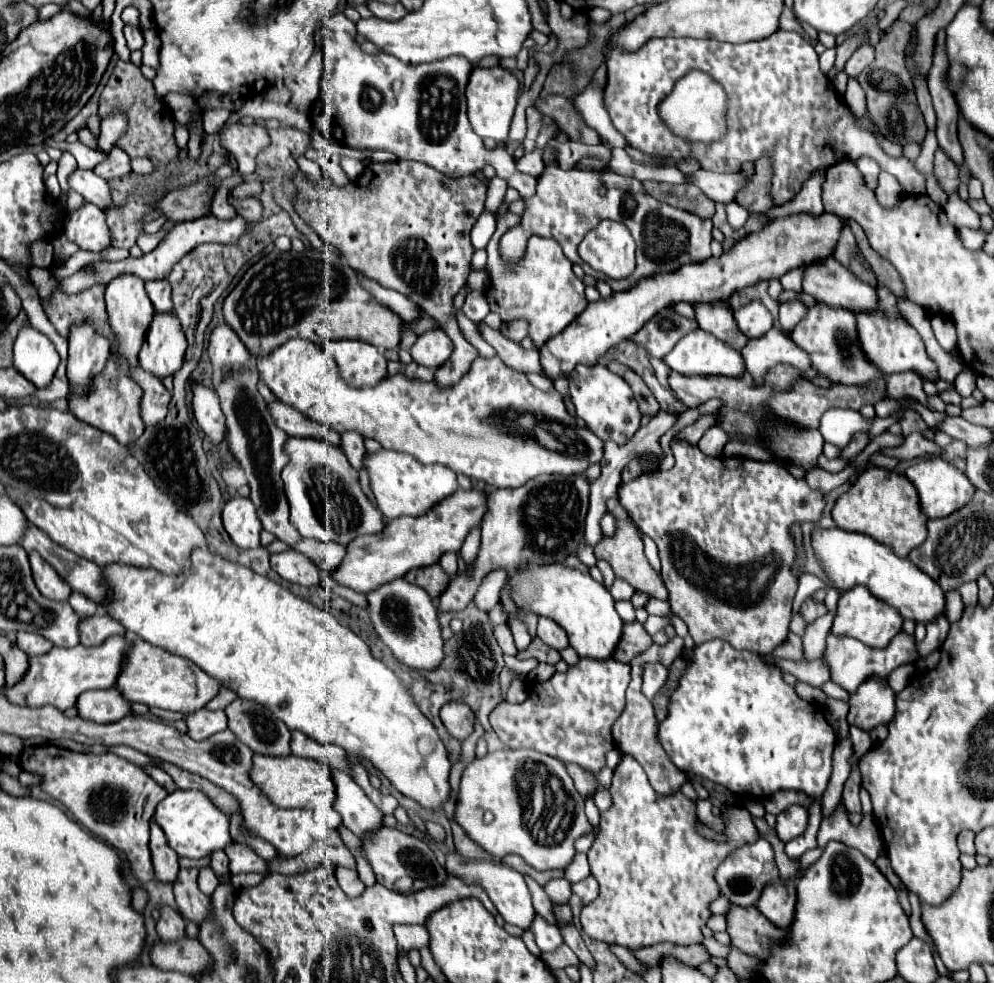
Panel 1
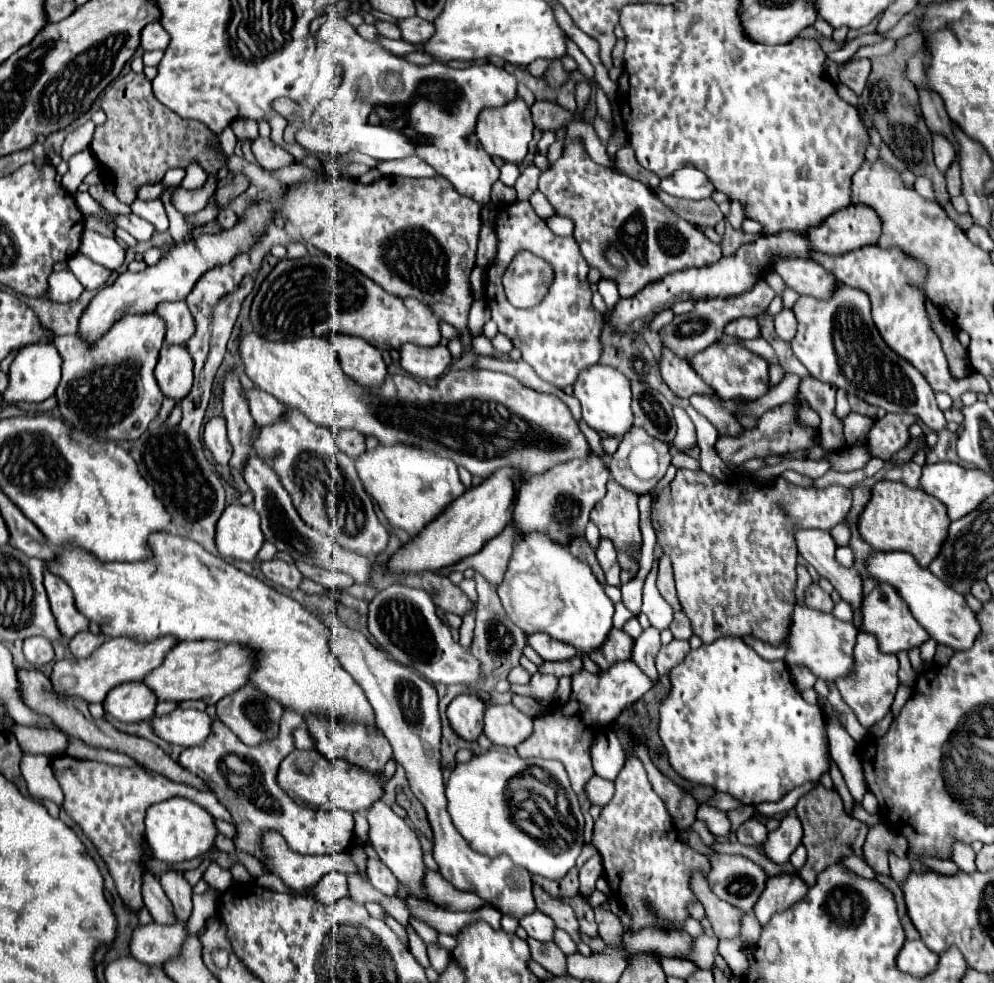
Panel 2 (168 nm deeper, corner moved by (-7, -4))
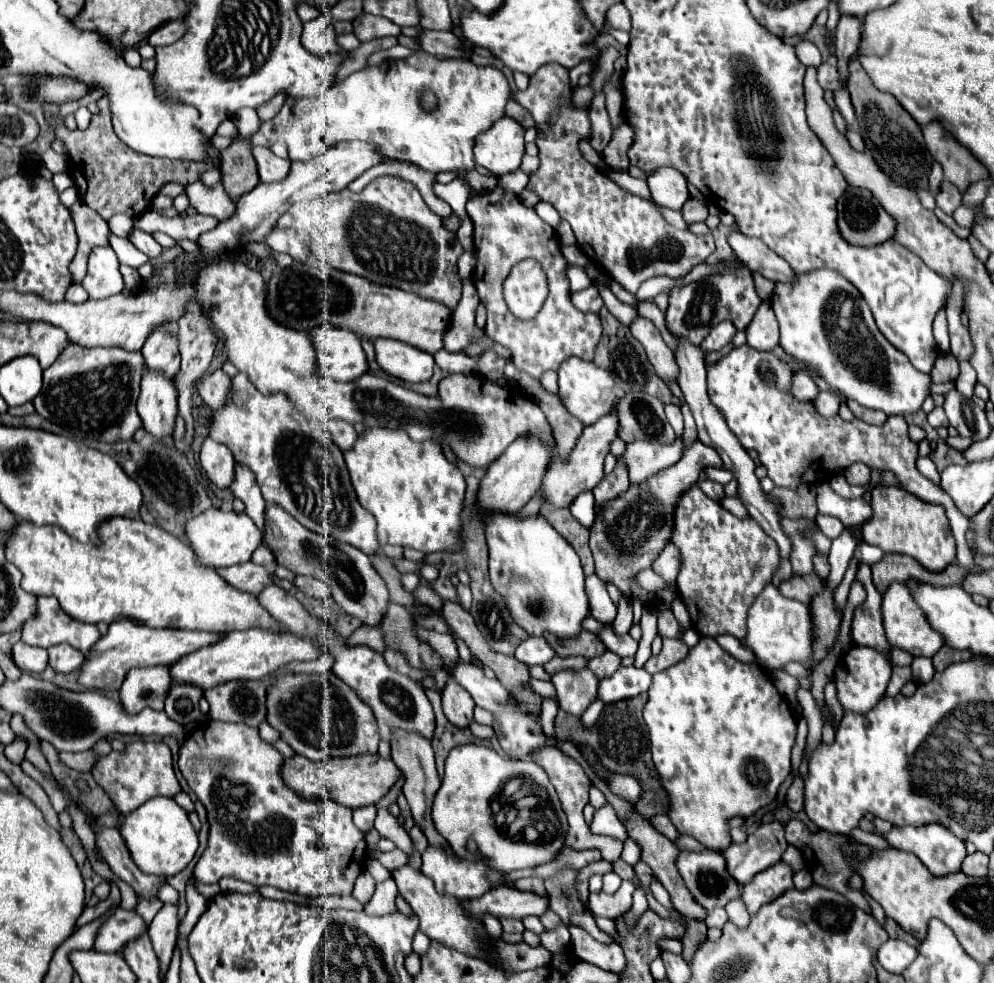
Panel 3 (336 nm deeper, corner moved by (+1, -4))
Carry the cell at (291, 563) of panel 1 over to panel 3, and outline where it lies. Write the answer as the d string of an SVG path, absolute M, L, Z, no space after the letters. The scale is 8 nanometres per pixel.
M244 562L244 564L236 564L236 566L228 566L228 568L220 568L218 570L220 578L226 580L230 586L242 590L242 592L250 592L256 594L260 592L266 584L272 584L270 580L270 572L264 566L256 566L252 562Z

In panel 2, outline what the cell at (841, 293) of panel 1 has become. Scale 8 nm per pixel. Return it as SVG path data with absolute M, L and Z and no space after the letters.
M802 258L776 260L772 268L782 276L788 288L796 290L798 294L828 300L828 296L836 292L838 280L832 278L832 274L824 270L820 264L814 264L814 260L802 260Z

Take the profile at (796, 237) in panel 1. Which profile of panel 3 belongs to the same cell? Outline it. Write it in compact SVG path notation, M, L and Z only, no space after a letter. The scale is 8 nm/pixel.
M850 186L838 200L838 228L854 246L876 246L896 234L896 220L866 190Z

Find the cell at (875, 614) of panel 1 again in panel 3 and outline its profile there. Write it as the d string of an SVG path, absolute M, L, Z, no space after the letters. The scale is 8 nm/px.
M902 582L890 584L888 592L882 598L882 612L884 612L884 628L886 628L886 638L892 646L898 646L902 650L908 650L912 656L928 656L932 658L942 646L944 646L944 636L940 636L926 620L922 608L916 604L916 600L910 594L910 588Z

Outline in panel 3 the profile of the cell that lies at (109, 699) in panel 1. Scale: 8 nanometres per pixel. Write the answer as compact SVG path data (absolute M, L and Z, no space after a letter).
M170 666L132 668L132 672L128 672L120 690L120 700L130 714L136 714L144 708L164 710L164 700L172 686L168 668Z

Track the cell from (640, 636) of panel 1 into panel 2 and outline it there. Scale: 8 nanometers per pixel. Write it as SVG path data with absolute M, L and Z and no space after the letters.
M614 628L608 636L608 640L604 642L602 648L598 648L596 652L590 652L588 656L602 668L602 670L608 670L612 664L616 662L624 662L624 660L630 660L630 654L632 654L632 644L634 644L634 638L630 634L626 634L624 630L618 630Z

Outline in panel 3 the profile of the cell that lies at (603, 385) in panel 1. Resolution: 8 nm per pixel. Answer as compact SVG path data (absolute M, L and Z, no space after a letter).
M580 358L564 360L564 364L560 364L560 368L558 368L558 396L560 396L562 404L566 406L566 410L572 416L576 416L584 426L594 424L600 416L608 414L616 402L612 376L604 368L596 366L594 362L586 362Z

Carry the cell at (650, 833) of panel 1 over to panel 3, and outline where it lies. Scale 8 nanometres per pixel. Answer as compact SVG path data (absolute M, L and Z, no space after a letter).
M612 774L612 780L610 780L610 790L612 794L616 796L622 796L624 800L628 802L636 802L642 794L642 788L640 788L640 782L634 778L634 776L624 776L624 774Z

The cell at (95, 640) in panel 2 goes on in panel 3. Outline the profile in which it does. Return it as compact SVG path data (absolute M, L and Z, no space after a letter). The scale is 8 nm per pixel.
M58 644L48 648L48 656L50 656L50 666L54 668L54 672L60 672L60 674L74 672L84 662L84 656L68 644Z

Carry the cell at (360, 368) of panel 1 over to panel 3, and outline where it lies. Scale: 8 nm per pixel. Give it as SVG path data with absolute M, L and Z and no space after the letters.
M320 324L310 330L310 334L316 350L316 372L322 378L348 382L356 380L356 376L362 376L368 370L360 338L352 330Z

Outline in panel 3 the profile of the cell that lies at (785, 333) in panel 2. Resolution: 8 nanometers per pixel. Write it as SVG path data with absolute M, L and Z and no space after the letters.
M762 302L754 320L746 328L746 344L760 352L770 352L778 346L778 324L768 302Z

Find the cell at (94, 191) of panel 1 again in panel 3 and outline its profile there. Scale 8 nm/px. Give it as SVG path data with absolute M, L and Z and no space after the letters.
M132 230L132 234L130 234L132 238L132 242L134 242L134 246L136 248L140 248L144 254L148 254L150 258L160 258L162 256L162 246L152 238L152 234L148 234L148 232L142 232L142 230Z

